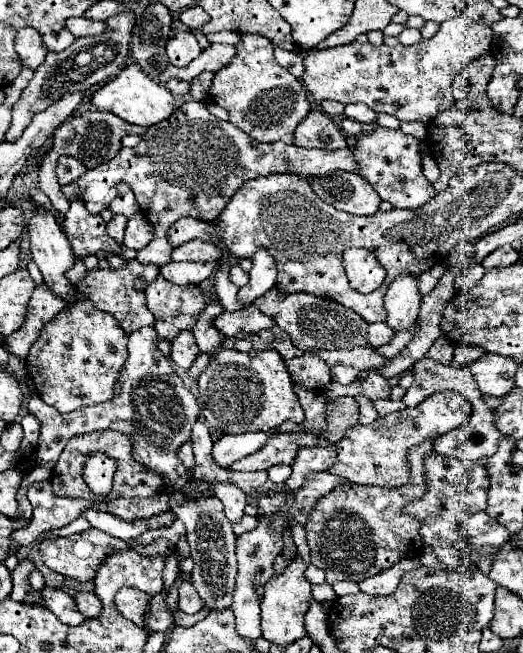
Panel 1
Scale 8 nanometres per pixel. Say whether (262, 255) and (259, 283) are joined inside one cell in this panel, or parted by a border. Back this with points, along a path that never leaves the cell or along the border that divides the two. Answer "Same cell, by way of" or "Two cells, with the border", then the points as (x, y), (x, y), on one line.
Same cell, by way of (261, 269)

